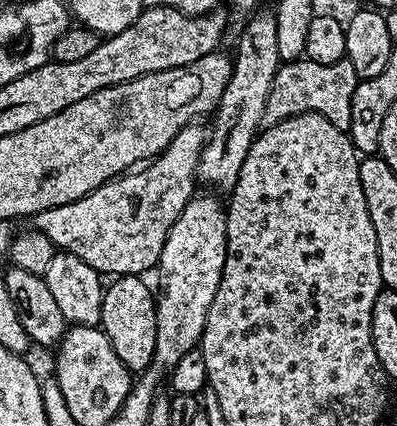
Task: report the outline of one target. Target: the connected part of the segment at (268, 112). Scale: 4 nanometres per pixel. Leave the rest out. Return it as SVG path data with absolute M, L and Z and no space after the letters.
M300 57L292 62L282 62L275 73L267 103L263 109L262 124L272 125L287 121L296 115L315 112L327 117L335 129L348 132L351 125L351 97L358 85L357 74L347 58L335 61L335 65L319 65L315 61Z

